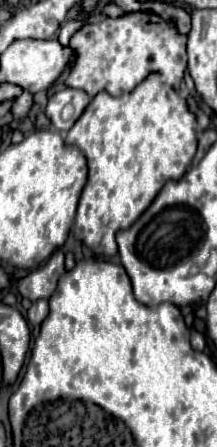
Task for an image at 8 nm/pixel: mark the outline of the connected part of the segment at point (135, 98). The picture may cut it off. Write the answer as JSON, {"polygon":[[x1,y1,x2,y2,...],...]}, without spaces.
{"polygon":[[150,73,142,83,138,83,130,93,114,97,100,91,90,105,84,109,80,119,66,135,66,145,76,145,88,159,88,183,82,191,74,235,98,255,114,255,116,231,128,229,142,211,154,201,158,191,168,179,178,179,186,173,192,157,196,153,196,115,188,109,186,99,172,89,160,73]]}

